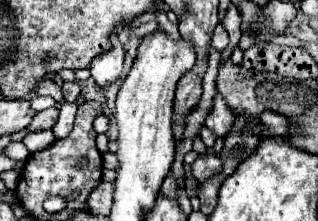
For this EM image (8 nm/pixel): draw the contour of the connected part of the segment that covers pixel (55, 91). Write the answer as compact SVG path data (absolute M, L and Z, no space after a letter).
M45 77L37 86L37 97L51 96L56 102L63 102L61 88L54 81Z

